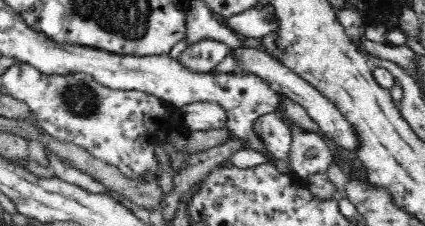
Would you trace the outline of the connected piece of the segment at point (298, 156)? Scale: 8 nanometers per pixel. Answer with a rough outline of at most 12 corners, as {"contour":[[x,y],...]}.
{"contour":[[276,112],[291,130],[288,156],[302,178],[327,174],[337,163],[320,135]]}

